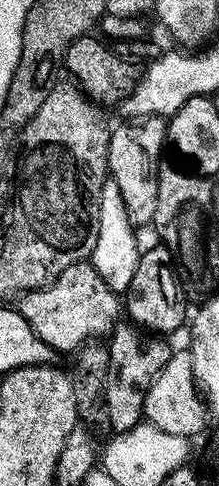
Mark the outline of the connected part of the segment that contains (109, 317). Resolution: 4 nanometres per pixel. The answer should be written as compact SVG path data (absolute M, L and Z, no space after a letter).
M87 261L69 265L69 269L65 269L52 283L40 287L38 291L23 292L18 296L17 309L33 333L37 333L37 337L41 337L41 341L45 341L45 345L49 345L56 353L74 353L84 343L110 336L121 319L120 296Z

